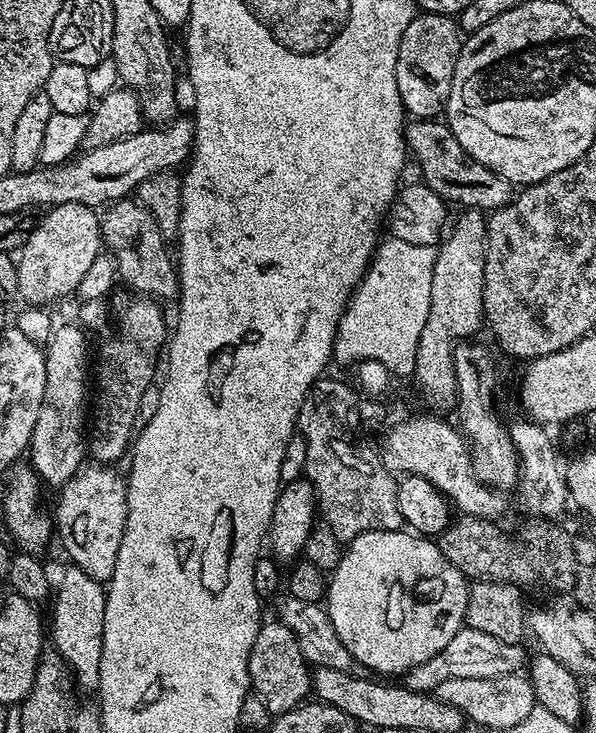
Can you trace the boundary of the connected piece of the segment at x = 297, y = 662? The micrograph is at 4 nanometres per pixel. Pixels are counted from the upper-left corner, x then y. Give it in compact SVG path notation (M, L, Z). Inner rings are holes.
M279 622L261 623L258 638L248 659L248 682L253 693L260 695L264 708L278 717L291 708L298 708L309 699L312 692L312 672L305 660L295 635L284 624Z

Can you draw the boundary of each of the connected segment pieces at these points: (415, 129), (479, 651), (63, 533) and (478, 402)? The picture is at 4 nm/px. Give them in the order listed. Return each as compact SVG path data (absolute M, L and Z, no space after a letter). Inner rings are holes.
M413 119L406 128L406 148L424 175L421 176L423 183L430 190L436 191L449 205L461 204L459 207L464 210L496 211L515 197L514 185L501 175L494 174L490 166L482 166L478 158L470 158L470 154L462 150L462 142L458 142L458 138L454 138L448 129L447 123L439 119Z
M465 626L438 655L430 658L429 662L420 663L418 667L412 667L408 673L405 673L402 682L410 691L428 694L434 692L438 685L452 677L488 678L505 676L511 672L519 673L526 664L524 647L523 643L502 642L498 638L491 637L490 634Z
M99 462L85 463L59 489L60 497L56 500L54 511L54 532L60 536L60 544L69 556L71 563L82 569L90 578L101 582L112 579L114 562L118 562L118 546L122 546L122 534L126 526L128 513L128 485L125 477L115 472L115 467L105 466Z
M461 342L452 352L460 408L458 424L471 447L473 469L481 483L493 489L515 489L520 478L520 460L508 433L509 425L500 421L496 404L492 401L492 395L496 392L496 364L486 345L472 343L476 342Z

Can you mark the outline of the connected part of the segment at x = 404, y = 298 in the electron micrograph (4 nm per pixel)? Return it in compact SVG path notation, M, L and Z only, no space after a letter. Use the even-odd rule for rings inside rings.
M387 237L373 253L365 276L349 301L348 308L339 322L333 348L333 359L342 364L366 360L368 364L380 365L385 371L400 376L411 375L416 368L418 342L430 310L431 279L433 277L436 248L416 245L404 240Z

